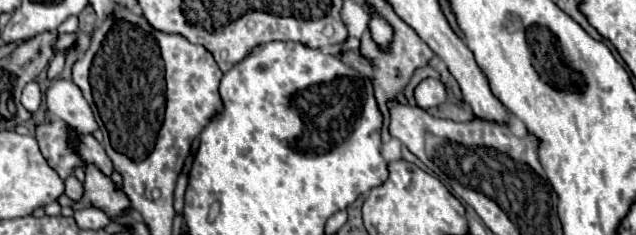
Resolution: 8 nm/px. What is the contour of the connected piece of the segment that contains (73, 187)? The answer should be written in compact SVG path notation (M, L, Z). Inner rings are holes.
M75 177L65 179L65 195L67 195L71 201L81 201L81 193L83 193L83 185L81 185Z

